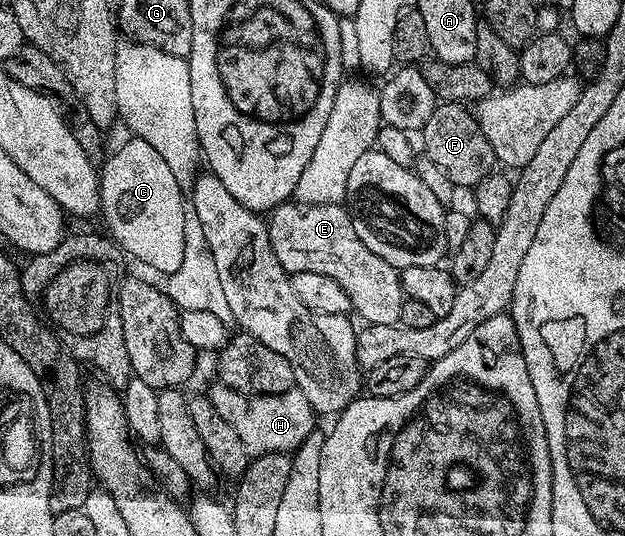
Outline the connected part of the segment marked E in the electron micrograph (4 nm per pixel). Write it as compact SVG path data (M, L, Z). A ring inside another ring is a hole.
M290 201L268 212L269 240L279 265L287 273L323 273L343 285L350 308L365 318L366 324L391 325L401 321L401 273L383 257L371 253L353 228L348 210L342 204L307 205Z

